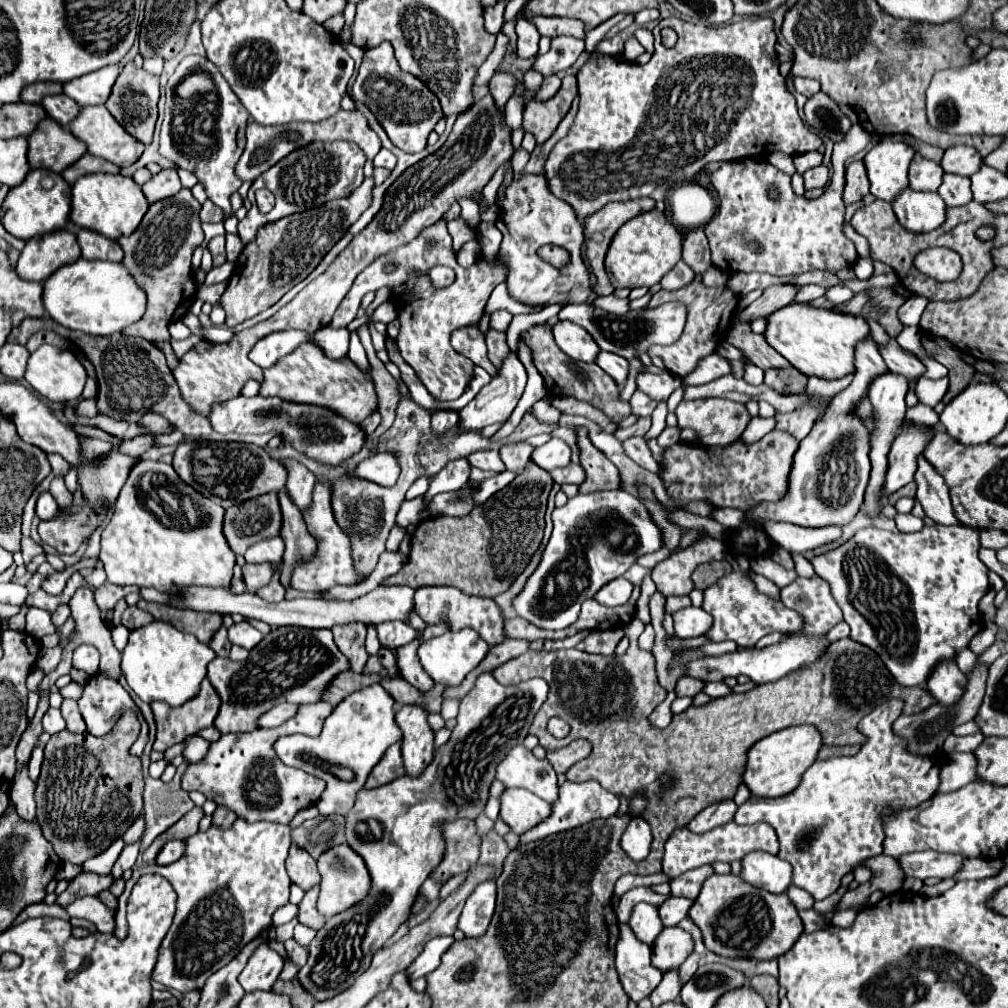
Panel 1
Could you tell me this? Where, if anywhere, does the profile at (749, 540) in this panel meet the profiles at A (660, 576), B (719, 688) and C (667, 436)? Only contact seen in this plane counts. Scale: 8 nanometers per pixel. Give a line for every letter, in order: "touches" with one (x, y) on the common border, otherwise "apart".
A: touches (726, 545)
B: apart
C: apart

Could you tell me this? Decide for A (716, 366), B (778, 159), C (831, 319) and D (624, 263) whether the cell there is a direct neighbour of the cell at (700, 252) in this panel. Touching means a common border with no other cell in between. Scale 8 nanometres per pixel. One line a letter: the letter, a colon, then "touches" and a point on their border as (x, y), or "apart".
A: apart
B: apart
C: apart
D: touches (682, 246)

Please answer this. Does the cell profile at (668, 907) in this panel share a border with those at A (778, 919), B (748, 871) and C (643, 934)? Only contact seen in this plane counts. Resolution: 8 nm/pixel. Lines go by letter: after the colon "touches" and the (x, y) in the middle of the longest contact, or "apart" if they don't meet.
A: touches (690, 908)
B: apart
C: touches (659, 916)

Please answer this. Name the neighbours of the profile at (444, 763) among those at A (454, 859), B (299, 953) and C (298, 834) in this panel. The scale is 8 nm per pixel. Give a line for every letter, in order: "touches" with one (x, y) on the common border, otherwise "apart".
A: touches (445, 839)
B: touches (307, 957)
C: touches (345, 829)

